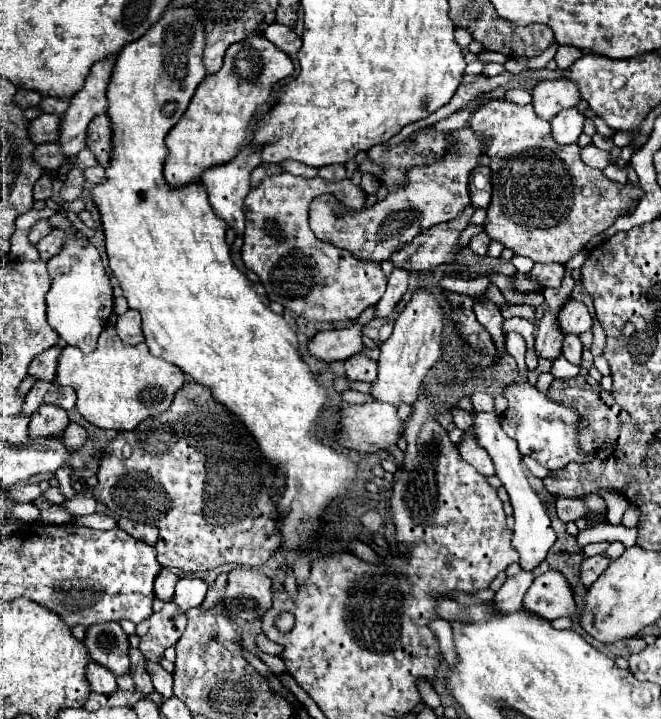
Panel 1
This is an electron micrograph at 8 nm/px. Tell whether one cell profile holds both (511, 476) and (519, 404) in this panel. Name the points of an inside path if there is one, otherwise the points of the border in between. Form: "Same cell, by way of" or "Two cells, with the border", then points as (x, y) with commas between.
Two cells, with the border (501, 415), (504, 432), (511, 439), (515, 440), (518, 450), (523, 457)

